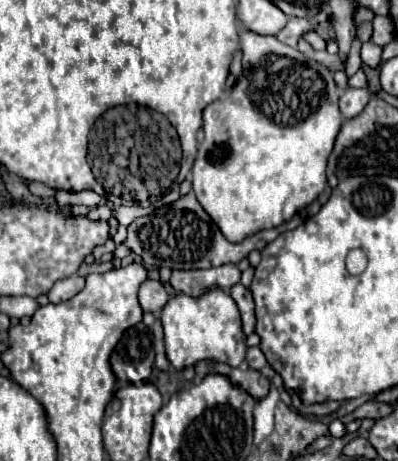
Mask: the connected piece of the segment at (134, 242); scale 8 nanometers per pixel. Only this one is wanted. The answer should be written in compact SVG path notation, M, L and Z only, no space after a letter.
M191 191L179 197L175 203L159 207L151 215L135 219L127 229L127 247L141 257L147 269L209 269L211 265L219 267L225 263L239 263L249 255L249 251L261 251L269 243L269 239L273 239L273 235L275 231L259 231L239 243L227 241Z

